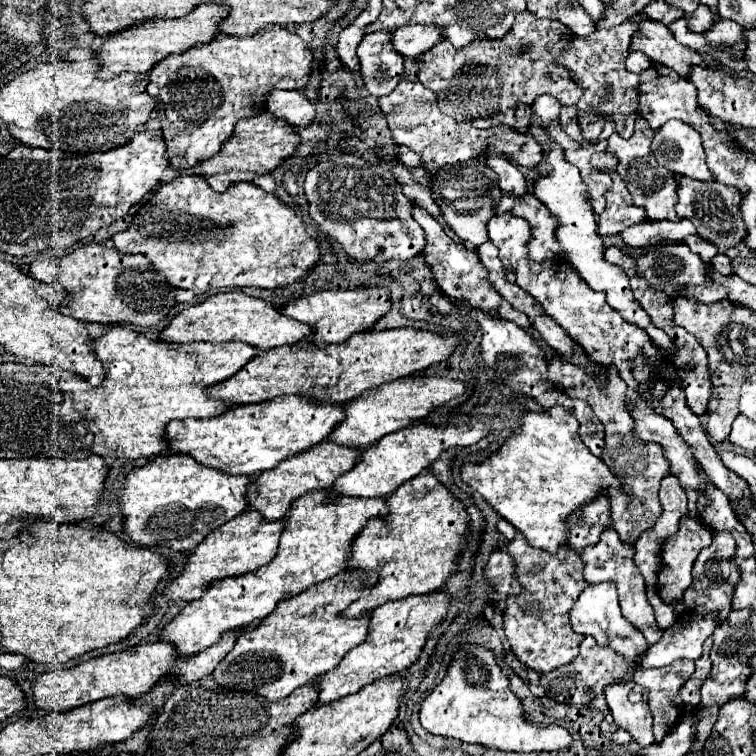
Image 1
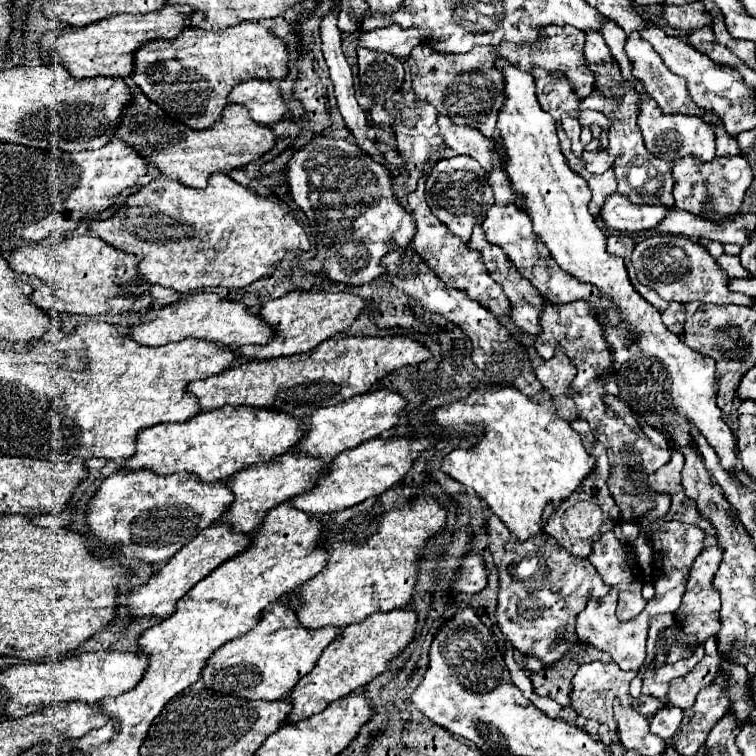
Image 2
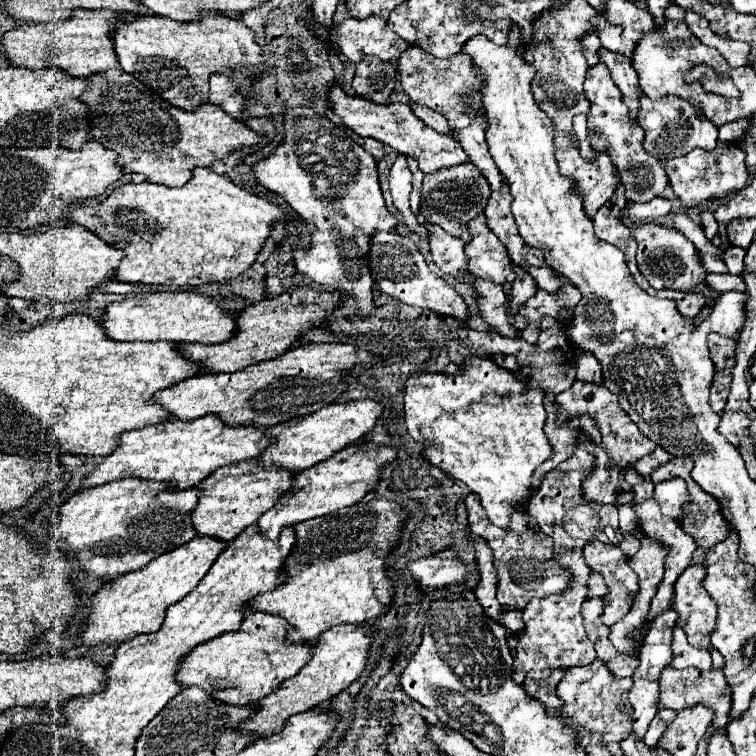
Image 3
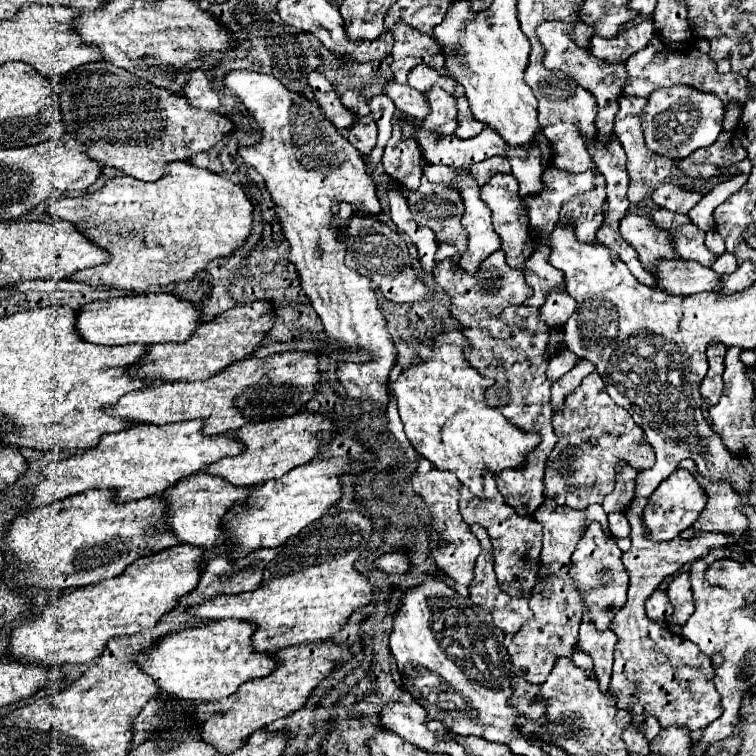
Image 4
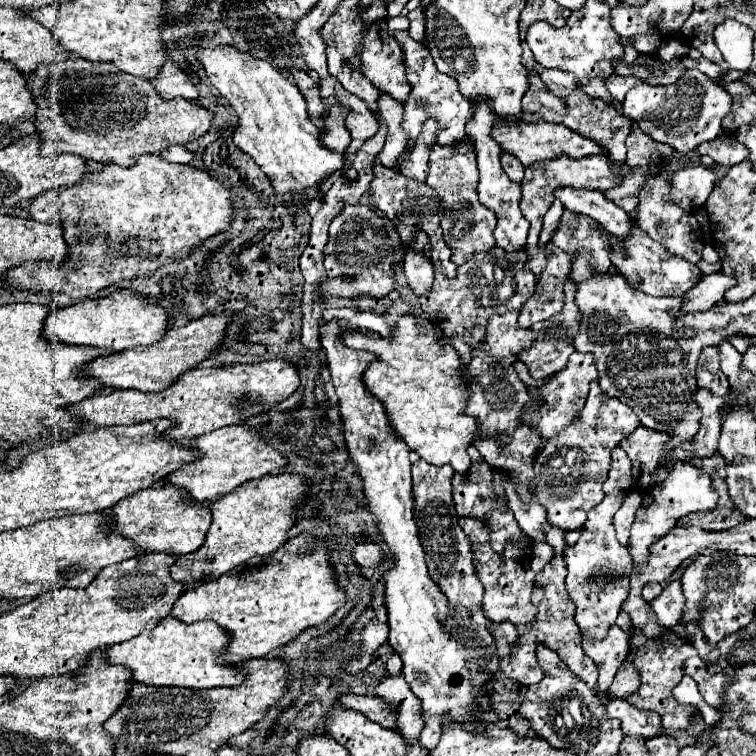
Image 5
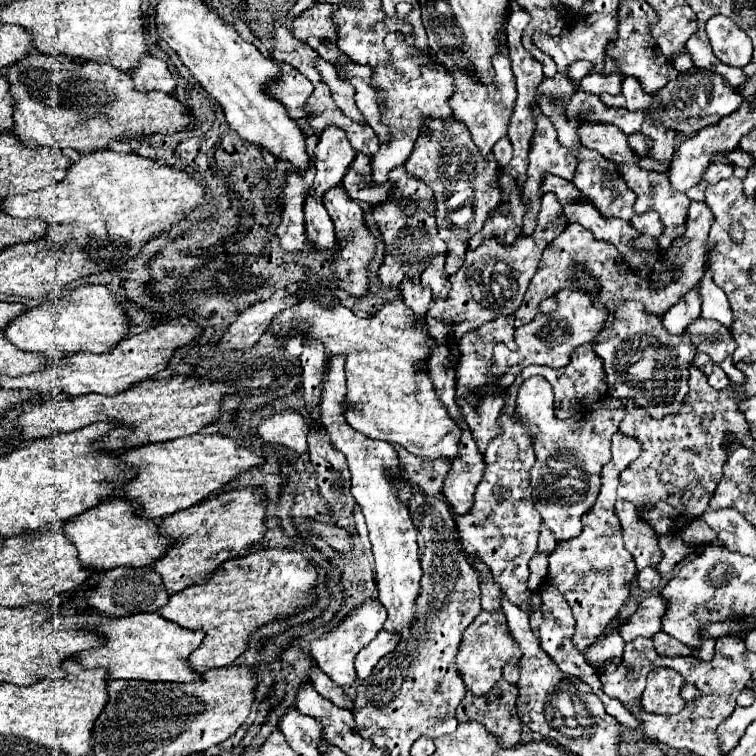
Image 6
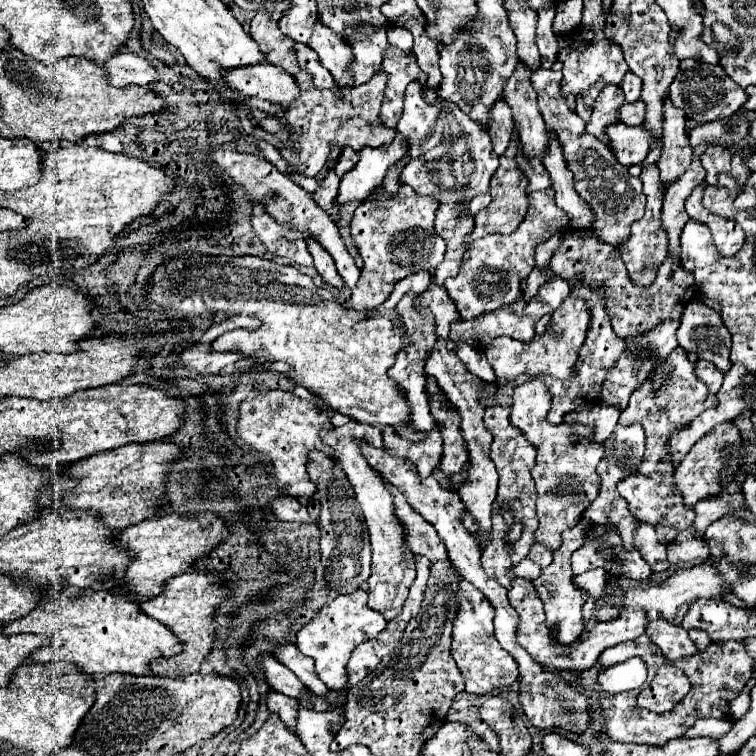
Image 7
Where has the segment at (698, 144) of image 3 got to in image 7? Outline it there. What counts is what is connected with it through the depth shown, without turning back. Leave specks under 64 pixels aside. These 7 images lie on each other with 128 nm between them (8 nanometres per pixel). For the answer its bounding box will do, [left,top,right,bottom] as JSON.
[620,64,748,124]

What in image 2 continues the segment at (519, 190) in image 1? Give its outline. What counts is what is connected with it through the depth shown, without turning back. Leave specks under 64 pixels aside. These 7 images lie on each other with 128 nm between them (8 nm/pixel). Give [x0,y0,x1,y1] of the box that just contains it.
[438,116,494,170]

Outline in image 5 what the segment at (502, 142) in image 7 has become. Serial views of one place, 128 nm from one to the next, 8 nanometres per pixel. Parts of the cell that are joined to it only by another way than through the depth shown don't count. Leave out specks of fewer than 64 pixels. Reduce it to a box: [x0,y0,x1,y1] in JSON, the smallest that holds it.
[500,152,525,183]

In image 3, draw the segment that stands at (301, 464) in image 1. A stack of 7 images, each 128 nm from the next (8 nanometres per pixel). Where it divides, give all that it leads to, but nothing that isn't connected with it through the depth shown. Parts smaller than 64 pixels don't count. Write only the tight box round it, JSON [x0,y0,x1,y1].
[192,460,292,542]

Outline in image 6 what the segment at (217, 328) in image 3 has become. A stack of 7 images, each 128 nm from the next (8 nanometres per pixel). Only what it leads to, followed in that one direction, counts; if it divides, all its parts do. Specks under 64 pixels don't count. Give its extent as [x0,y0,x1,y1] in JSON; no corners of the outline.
[4,286,130,358]

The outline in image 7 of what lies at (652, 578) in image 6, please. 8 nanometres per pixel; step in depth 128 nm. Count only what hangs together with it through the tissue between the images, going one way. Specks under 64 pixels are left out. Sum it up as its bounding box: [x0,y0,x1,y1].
[572,524,652,582]

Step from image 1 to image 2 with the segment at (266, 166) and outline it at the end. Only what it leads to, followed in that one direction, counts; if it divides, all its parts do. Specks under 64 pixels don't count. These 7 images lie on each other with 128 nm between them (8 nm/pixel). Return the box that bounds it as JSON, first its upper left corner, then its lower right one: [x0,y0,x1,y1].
[116,88,276,188]

